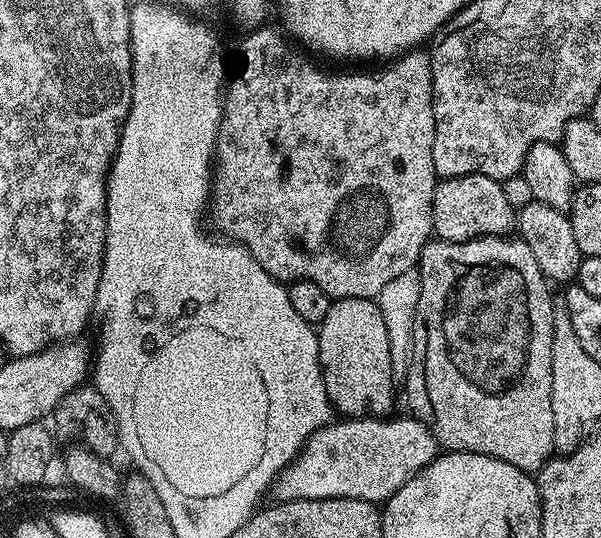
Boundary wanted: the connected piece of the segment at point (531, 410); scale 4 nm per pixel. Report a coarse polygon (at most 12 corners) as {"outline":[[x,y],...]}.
{"outline":[[430,239],[405,397],[440,448],[554,456],[550,282]]}

